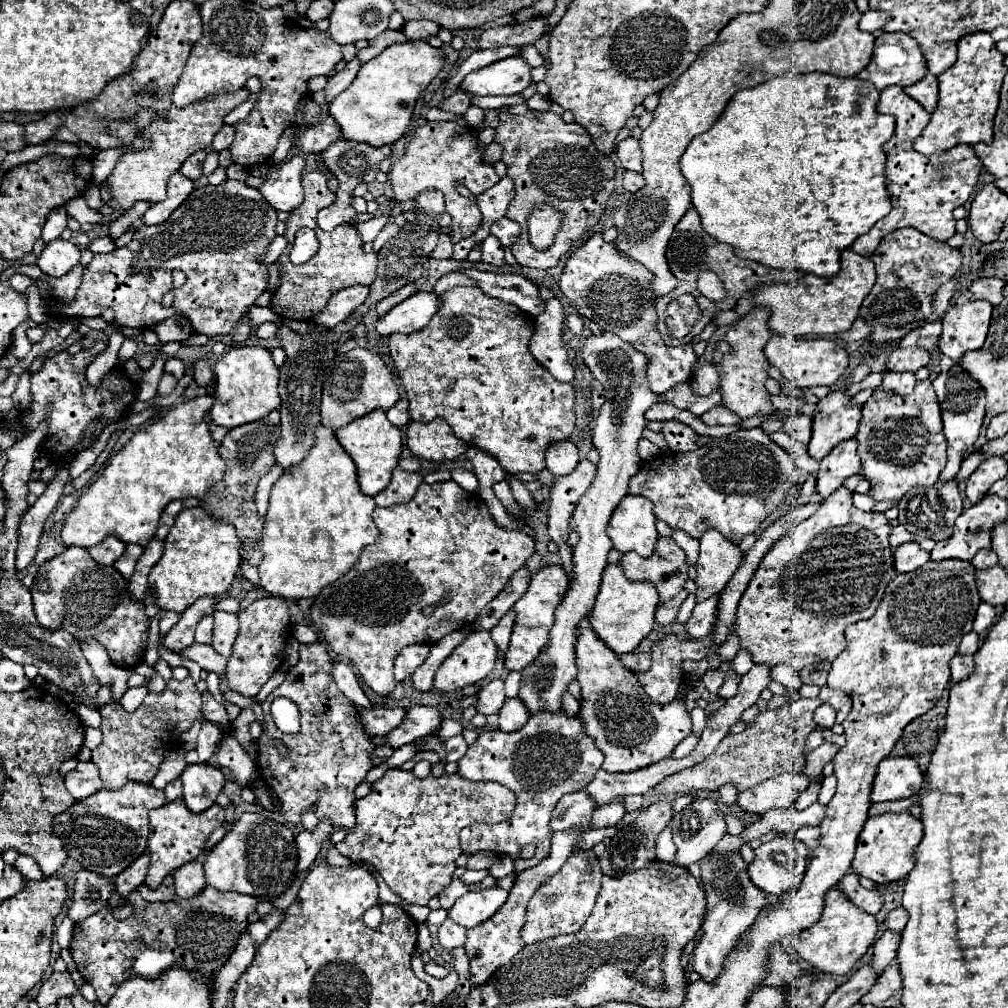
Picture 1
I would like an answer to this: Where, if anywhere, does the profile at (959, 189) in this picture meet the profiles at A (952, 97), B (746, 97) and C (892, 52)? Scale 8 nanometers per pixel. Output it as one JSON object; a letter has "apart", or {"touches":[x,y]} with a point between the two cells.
{"A":{"touches":[918,136]},"B":{"touches":[885,167]},"C":{"touches":[893,85]}}

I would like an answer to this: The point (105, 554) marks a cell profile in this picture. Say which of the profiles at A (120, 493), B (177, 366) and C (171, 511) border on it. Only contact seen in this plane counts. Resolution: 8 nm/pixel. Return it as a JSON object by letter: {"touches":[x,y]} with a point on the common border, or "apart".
{"A":{"touches":[106,537]},"B":"apart","C":"apart"}

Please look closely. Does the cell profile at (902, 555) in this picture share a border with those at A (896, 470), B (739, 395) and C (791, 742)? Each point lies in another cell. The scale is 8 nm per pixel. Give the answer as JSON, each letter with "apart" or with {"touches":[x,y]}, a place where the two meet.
{"A":"apart","B":"apart","C":"apart"}

